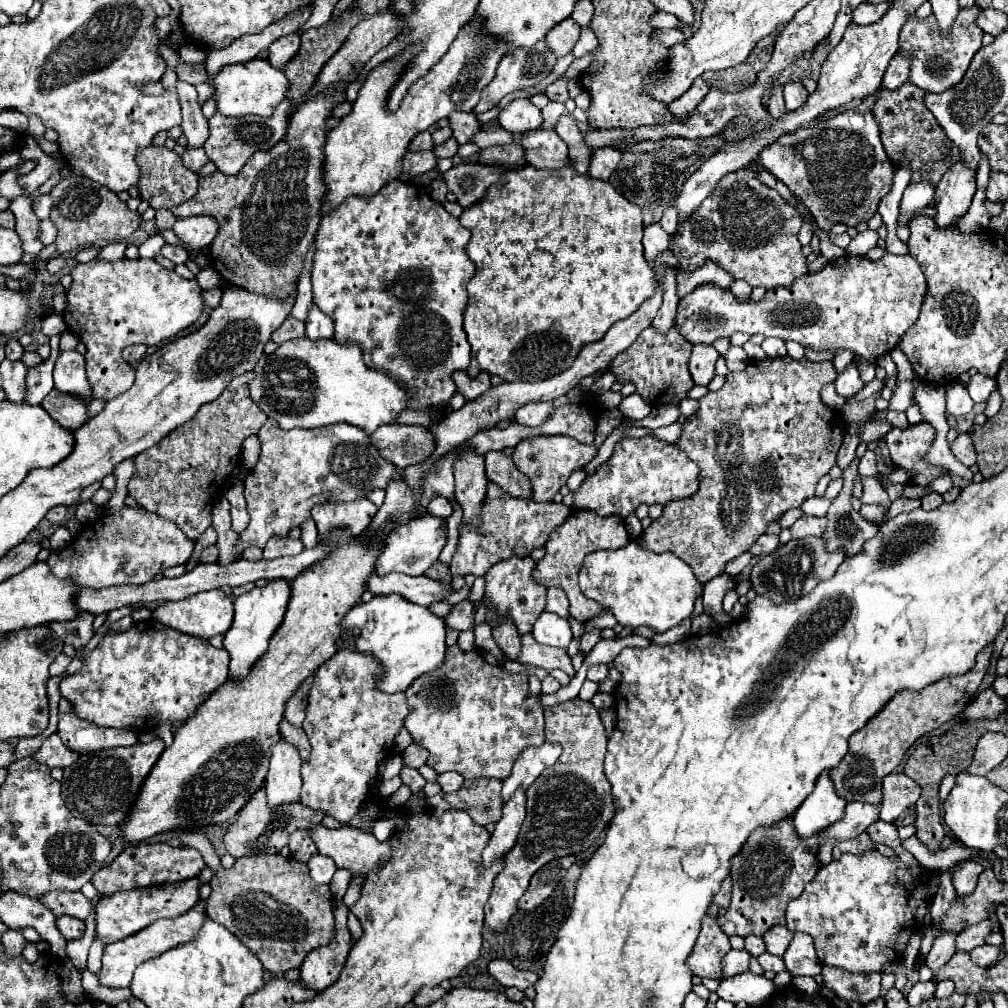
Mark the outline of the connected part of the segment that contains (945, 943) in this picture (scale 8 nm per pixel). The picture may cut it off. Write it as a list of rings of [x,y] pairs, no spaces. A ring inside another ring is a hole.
[[[945,932],[945,934],[941,934],[941,936],[933,942],[931,952],[929,952],[929,956],[925,958],[925,966],[931,968],[933,980],[935,980],[937,970],[939,970],[941,966],[945,966],[945,964],[951,960],[951,956],[955,954],[955,938],[957,938],[955,932]]]

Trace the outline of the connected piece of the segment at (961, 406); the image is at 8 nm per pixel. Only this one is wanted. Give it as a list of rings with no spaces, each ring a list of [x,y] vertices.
[[[961,382],[949,384],[945,388],[945,398],[947,398],[947,412],[953,416],[969,414],[973,408],[973,400],[971,400],[969,392],[965,392],[965,386]]]

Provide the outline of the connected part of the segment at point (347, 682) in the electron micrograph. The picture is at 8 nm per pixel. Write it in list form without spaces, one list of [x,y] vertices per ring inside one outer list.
[[[343,648],[317,668],[313,686],[309,690],[303,730],[311,744],[311,756],[301,766],[303,788],[299,802],[311,810],[321,810],[325,816],[331,816],[343,824],[361,810],[361,806],[369,800],[373,788],[377,788],[379,764],[393,752],[393,740],[403,728],[405,716],[409,714],[405,694],[377,692],[377,688],[373,688],[377,680],[381,680],[381,666],[377,664],[377,660],[373,660],[373,656],[361,656],[361,652],[349,652]]]

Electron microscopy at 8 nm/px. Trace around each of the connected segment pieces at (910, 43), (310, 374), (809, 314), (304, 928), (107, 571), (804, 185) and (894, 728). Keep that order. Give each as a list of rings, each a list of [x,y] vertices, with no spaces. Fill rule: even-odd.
[[[963,8],[959,10],[957,20],[951,26],[949,36],[941,36],[937,30],[937,20],[933,16],[919,20],[917,16],[909,16],[905,26],[899,34],[899,52],[909,52],[913,56],[911,62],[911,76],[909,82],[923,88],[925,92],[945,92],[961,82],[965,76],[965,70],[969,68],[969,62],[973,54],[981,48],[981,36],[983,30],[977,28],[975,18],[979,16],[979,8]]]
[[[301,336],[289,340],[277,346],[273,354],[263,354],[253,374],[255,378],[249,384],[251,398],[269,418],[277,420],[283,430],[347,422],[371,434],[377,426],[395,422],[409,398],[389,376],[365,368],[361,348],[355,344],[337,344],[331,338],[309,340]]]
[[[885,254],[877,262],[865,256],[843,256],[827,262],[821,272],[801,276],[791,288],[767,290],[759,302],[739,300],[731,290],[717,284],[701,284],[679,300],[677,326],[691,344],[713,344],[719,338],[743,332],[795,340],[813,350],[847,348],[863,358],[857,369],[861,380],[869,384],[875,378],[875,366],[869,366],[867,360],[897,346],[905,330],[917,322],[925,292],[925,274],[909,254]]]
[[[281,854],[237,858],[231,868],[213,866],[207,916],[235,934],[273,976],[299,968],[305,956],[333,938],[333,898],[329,886],[315,884],[307,864]]]
[[[123,506],[117,514],[107,514],[85,526],[87,542],[75,542],[73,552],[52,551],[47,563],[57,578],[73,578],[79,586],[107,588],[115,584],[145,584],[165,568],[185,564],[195,542],[171,520],[161,520],[157,514],[141,506]]]
[[[881,86],[853,110],[845,110],[819,120],[815,126],[781,136],[781,140],[759,154],[761,166],[803,200],[817,226],[825,232],[835,224],[857,226],[859,222],[869,222],[877,212],[879,200],[891,190],[895,168],[881,144],[879,126],[871,114],[873,104],[883,90],[885,88]]]
[[[993,646],[985,648],[977,654],[977,664],[971,668],[965,676],[951,676],[951,678],[941,678],[939,682],[929,684],[923,692],[899,692],[889,700],[889,704],[865,724],[865,728],[857,730],[849,738],[849,752],[845,754],[845,760],[837,768],[831,770],[831,782],[835,786],[835,792],[845,798],[847,802],[867,802],[867,804],[881,804],[881,780],[891,774],[899,762],[903,760],[905,752],[915,744],[915,740],[947,720],[955,718],[963,706],[975,696],[977,686],[981,684],[989,658],[991,658]],[[971,684],[971,686],[969,686]]]

